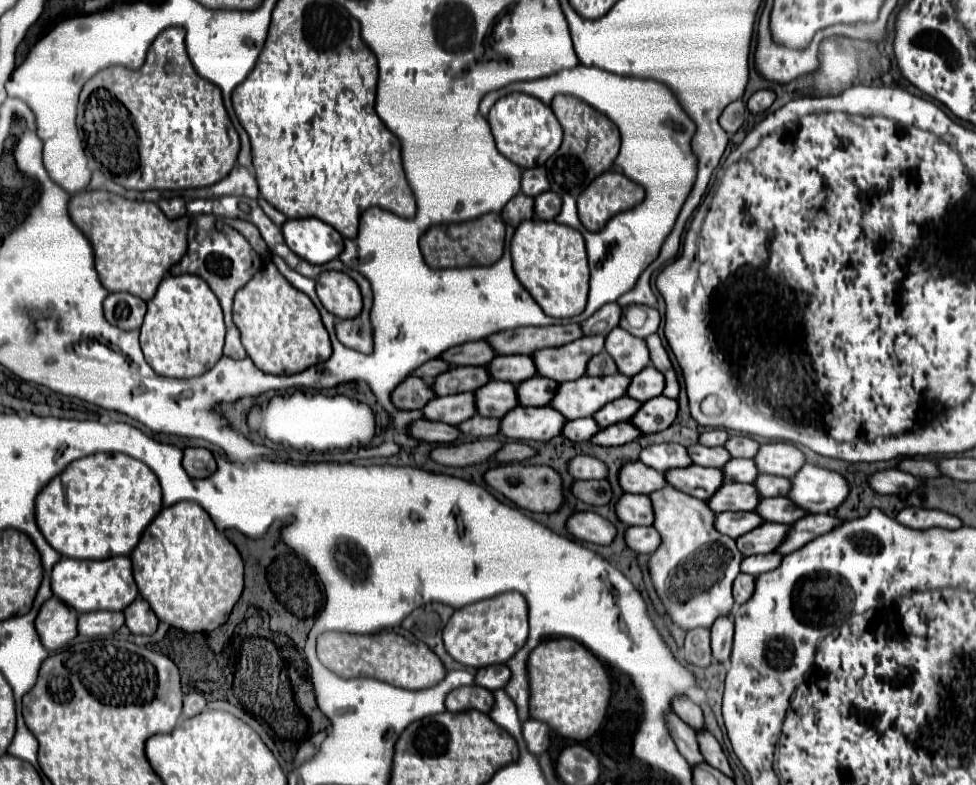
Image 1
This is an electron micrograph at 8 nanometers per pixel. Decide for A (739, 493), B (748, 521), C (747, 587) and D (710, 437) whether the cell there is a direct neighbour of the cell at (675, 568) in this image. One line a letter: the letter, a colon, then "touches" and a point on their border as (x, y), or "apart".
A: touches (710, 508)
B: touches (720, 532)
C: touches (731, 589)
D: apart

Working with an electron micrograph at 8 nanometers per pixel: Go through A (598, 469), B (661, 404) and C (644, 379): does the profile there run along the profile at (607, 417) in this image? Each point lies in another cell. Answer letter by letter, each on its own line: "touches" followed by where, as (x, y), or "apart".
A: apart
B: touches (635, 412)
C: touches (633, 398)

